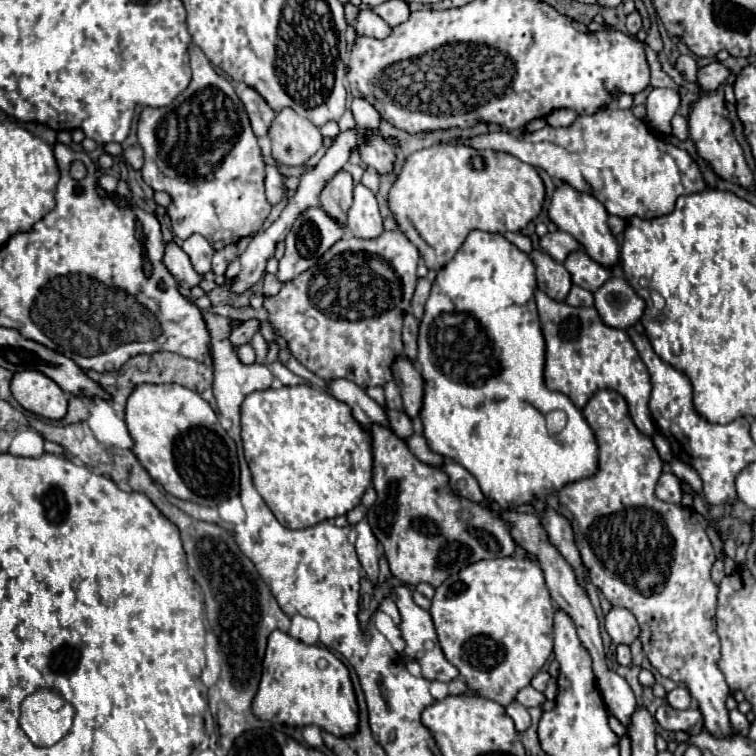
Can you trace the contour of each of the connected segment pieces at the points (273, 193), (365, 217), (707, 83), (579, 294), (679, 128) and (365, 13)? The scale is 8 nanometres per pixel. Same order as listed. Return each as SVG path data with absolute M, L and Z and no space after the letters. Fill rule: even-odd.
M269 165L269 167L267 167L265 189L267 189L267 199L269 199L271 205L277 205L277 203L283 199L283 195L285 195L285 185L283 185L279 167L275 167L275 165Z
M355 185L353 205L347 215L347 227L359 239L373 239L383 233L383 219L379 215L377 199L363 185Z
M713 61L705 67L699 67L697 71L697 85L701 91L709 93L709 91L715 91L717 87L721 87L729 77L729 71L727 67L723 67L719 61Z
M573 285L571 291L569 291L569 295L567 295L567 299L565 299L565 303L573 305L573 307L579 307L579 305L591 307L593 305L593 293L587 291L587 289L581 289L577 285Z
M679 113L673 117L673 121L671 121L671 127L673 127L673 135L677 137L677 139L681 139L681 141L685 141L687 137L689 137L689 129L687 129L687 121L685 121L685 117L681 117Z
M361 7L357 13L355 33L375 37L375 39L385 39L391 33L391 27L379 15L375 15L369 7Z

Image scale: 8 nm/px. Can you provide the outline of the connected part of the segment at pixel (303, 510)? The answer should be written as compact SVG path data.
M307 383L251 393L241 405L241 437L259 495L289 529L347 515L371 485L371 433L355 421L349 405Z

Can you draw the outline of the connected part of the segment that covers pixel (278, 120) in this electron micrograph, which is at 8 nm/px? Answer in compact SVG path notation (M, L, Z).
M293 109L275 113L267 139L271 141L271 155L277 165L301 165L323 147L319 129Z

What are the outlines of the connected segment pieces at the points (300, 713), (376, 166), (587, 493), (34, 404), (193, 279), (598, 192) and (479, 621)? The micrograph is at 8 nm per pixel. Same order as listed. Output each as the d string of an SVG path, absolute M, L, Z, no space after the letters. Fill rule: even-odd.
M273 631L263 659L263 677L253 701L257 719L281 725L317 725L335 737L349 737L357 729L357 697L349 669L325 647L305 645L283 631Z
M373 137L367 145L363 145L359 149L359 155L363 159L363 163L377 171L379 175L387 175L393 171L393 163L395 163L395 153L393 147L387 145L381 137Z
M597 391L583 407L583 417L595 433L599 447L597 471L593 477L583 477L575 483L563 485L557 491L561 513L573 525L575 543L581 551L583 563L591 573L591 583L609 599L611 605L629 609L641 627L643 653L651 665L663 675L677 683L685 683L693 699L699 703L699 711L705 719L705 731L713 737L731 737L729 711L725 699L729 687L723 673L719 671L719 637L715 631L715 609L717 609L717 585L711 581L711 567L715 563L713 545L695 519L693 511L681 505L669 505L655 497L655 485L661 475L663 461L651 441L631 421L625 399L615 391ZM683 657L683 665L673 669L669 661Z
M21 371L13 375L11 393L15 401L45 419L59 421L67 413L67 395L61 387L39 371Z
M167 243L167 247L165 247L165 259L163 261L165 261L167 269L171 271L171 275L175 277L175 281L179 283L179 287L183 287L183 289L197 287L199 281L205 279L203 275L199 275L193 269L187 253L179 245L175 245L175 243Z
M607 107L603 111L597 111L595 115L581 115L577 117L569 127L543 127L535 133L529 135L511 135L507 131L497 131L497 133L483 133L477 137L459 137L459 145L469 145L473 149L495 149L495 151L505 151L515 155L517 159L545 169L553 179L561 179L573 189L581 193L591 193L595 199L599 199L607 213L619 215L623 219L629 219L633 215L653 219L659 215L667 215L675 207L675 199L679 195L691 195L705 191L707 185L703 181L703 175L699 171L699 165L693 161L693 157L685 151L669 143L665 137L659 137L653 133L645 121L637 119L631 109L617 109L617 107Z
M519 555L467 565L435 589L431 617L445 657L479 695L507 707L553 651L553 603L537 563Z

